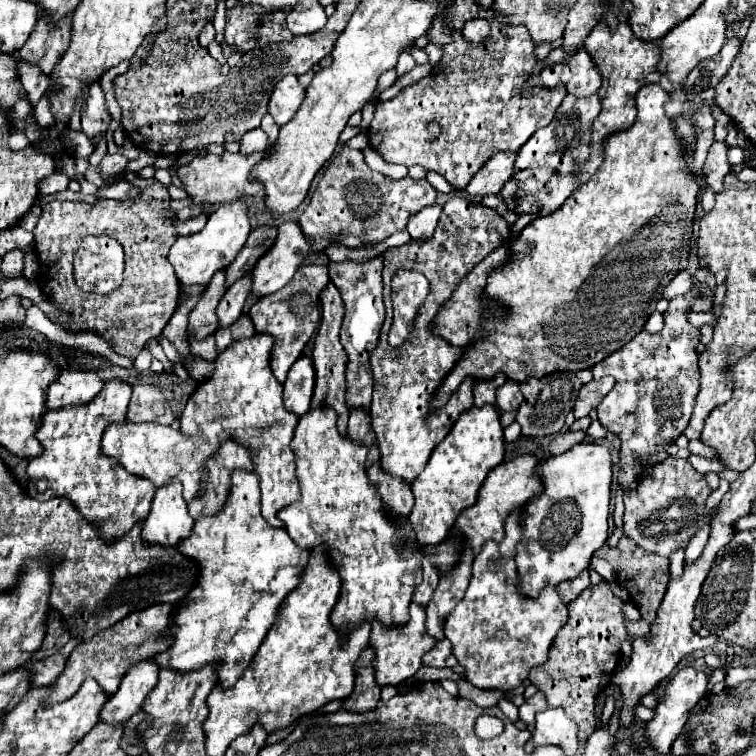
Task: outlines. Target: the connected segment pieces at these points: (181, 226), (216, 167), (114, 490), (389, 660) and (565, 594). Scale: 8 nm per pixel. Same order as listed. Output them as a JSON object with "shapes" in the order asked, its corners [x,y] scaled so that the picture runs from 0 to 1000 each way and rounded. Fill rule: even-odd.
{"shapes":[[[[261,286],[246,292],[231,292],[230,300],[233,300],[233,306],[237,312],[249,312],[257,310],[258,307],[262,307],[271,300],[272,294],[271,296],[265,296],[262,292],[259,292],[261,290],[258,288],[261,288]]],[[[296,202],[294,208],[288,205],[272,205],[272,208],[257,208],[251,216],[235,221],[233,231],[241,239],[241,250],[249,255],[249,261],[254,263],[257,271],[270,271],[270,269],[304,269],[304,266],[315,266],[320,263],[328,274],[328,284],[331,284],[331,298],[333,303],[341,303],[347,298],[357,298],[360,287],[354,279],[333,279],[336,274],[347,276],[347,263],[349,263],[349,250],[344,242],[333,242],[328,239],[328,231],[333,226],[333,221],[349,210],[352,202],[336,202],[336,205],[317,205],[317,202]]],[[[151,501],[138,509],[138,515],[108,538],[87,538],[79,544],[66,544],[58,549],[56,565],[48,570],[48,581],[58,591],[56,602],[37,612],[34,652],[48,660],[87,657],[98,665],[106,681],[122,692],[130,708],[146,718],[164,710],[177,692],[196,684],[196,673],[204,657],[204,642],[198,636],[169,626],[156,615],[156,610],[138,604],[132,597],[132,581],[146,560],[161,560],[167,552],[169,530],[175,515],[172,509]],[[61,634],[63,647],[50,652],[45,639]]],[[[545,800],[542,806],[542,821],[532,832],[505,832],[505,827],[495,827],[489,837],[489,856],[495,858],[495,888],[497,888],[497,903],[503,909],[508,906],[526,906],[542,896],[550,893],[556,885],[556,874],[561,864],[566,864],[574,856],[574,845],[563,837],[563,808],[553,806],[553,800]]],[[[770,755],[759,769],[746,769],[743,774],[738,774],[738,787],[743,790],[743,798],[751,800],[754,795],[759,795],[775,776],[780,774],[780,766],[778,766],[778,755]]]]}

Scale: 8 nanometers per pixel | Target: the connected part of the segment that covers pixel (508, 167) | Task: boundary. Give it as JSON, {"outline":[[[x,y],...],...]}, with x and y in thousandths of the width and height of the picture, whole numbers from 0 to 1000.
{"outline":[[[661,202],[659,208],[651,208],[646,218],[640,218],[619,242],[616,255],[643,261],[643,258],[659,258],[667,242],[677,234],[680,224],[680,202]]]}

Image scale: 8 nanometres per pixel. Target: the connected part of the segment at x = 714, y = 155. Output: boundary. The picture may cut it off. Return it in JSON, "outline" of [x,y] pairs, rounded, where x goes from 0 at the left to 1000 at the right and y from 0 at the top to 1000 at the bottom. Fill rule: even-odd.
{"outline":[[[942,189],[939,200],[937,200],[937,208],[934,208],[931,237],[934,237],[934,247],[942,250],[944,255],[955,253],[958,234],[966,229],[966,218],[963,218],[960,202],[963,202],[963,192],[960,189]]]}

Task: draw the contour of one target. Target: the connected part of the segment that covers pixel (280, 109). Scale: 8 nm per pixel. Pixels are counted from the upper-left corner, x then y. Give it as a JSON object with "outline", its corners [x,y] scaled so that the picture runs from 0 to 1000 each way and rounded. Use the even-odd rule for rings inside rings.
{"outline":[[[378,99],[373,107],[365,110],[357,136],[354,136],[354,149],[365,160],[365,165],[378,165],[389,149],[394,147],[397,136],[402,131],[402,115],[394,110],[389,99]]]}

